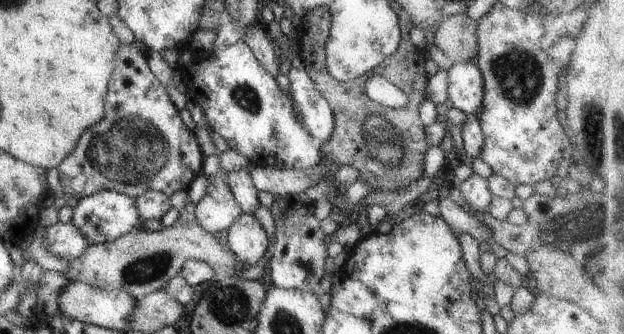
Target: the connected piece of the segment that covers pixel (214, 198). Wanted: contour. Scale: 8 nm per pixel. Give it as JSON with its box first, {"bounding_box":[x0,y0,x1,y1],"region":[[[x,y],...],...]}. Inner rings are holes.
{"bounding_box":[195,172,242,235],"region":[[[226,172],[208,179],[207,194],[195,204],[195,217],[203,230],[215,235],[217,232],[228,231],[241,217],[242,212],[227,186]]]}

